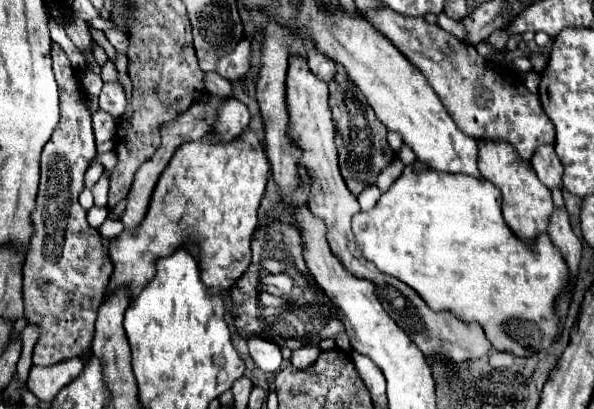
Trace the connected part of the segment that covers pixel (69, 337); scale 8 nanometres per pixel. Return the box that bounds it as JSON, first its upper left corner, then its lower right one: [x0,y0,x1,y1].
[23,44,113,364]

